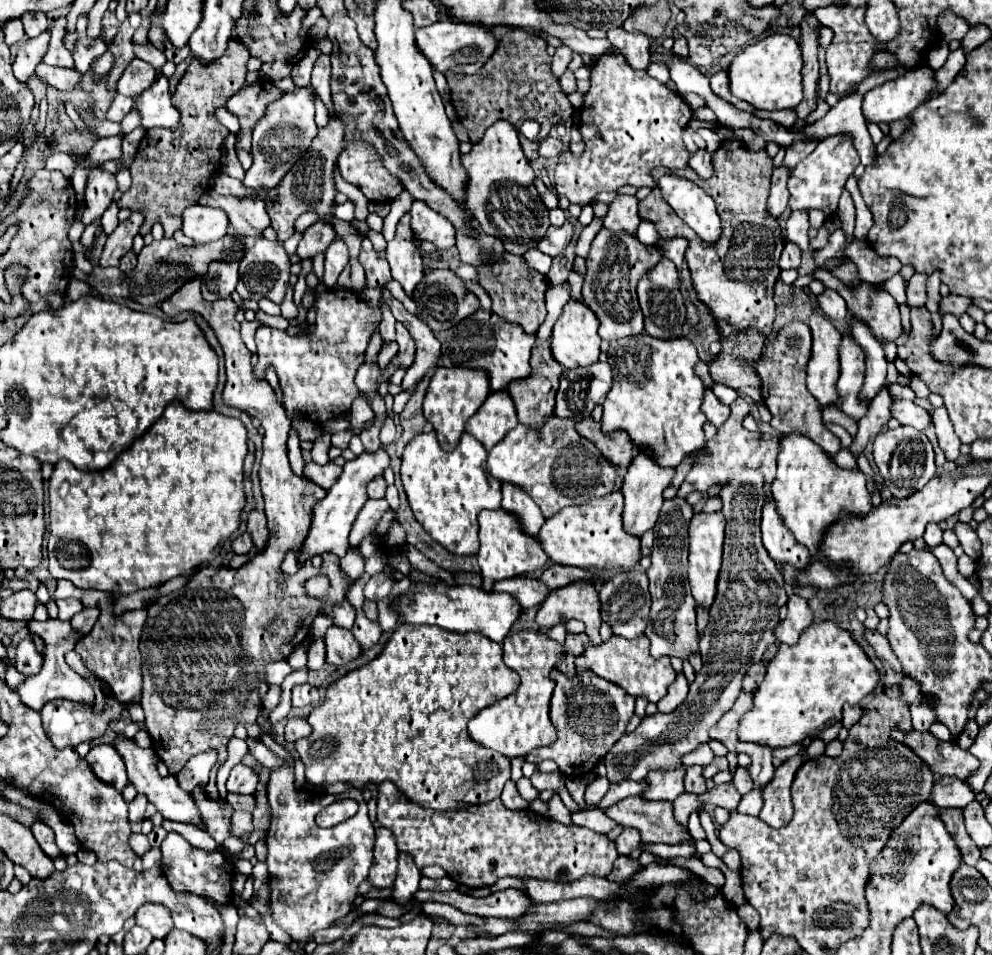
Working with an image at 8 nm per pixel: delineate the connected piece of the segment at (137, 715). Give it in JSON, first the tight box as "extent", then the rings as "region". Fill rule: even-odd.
{"extent":[126,704,146,731],"region":[[[140,704],[126,705],[126,709],[130,714],[130,719],[133,722],[138,722],[140,730],[146,731],[145,715]]]}

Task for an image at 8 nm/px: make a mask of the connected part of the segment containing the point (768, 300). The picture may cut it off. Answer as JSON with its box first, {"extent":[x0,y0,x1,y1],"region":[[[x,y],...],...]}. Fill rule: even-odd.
{"extent":[638,146,784,336],"region":[[[744,146],[736,150],[715,152],[712,156],[714,176],[710,180],[698,178],[690,167],[670,170],[658,167],[652,170],[652,178],[666,174],[679,175],[694,180],[706,190],[716,202],[718,214],[722,218],[722,238],[716,244],[704,244],[664,202],[658,188],[654,188],[644,200],[638,202],[638,214],[642,220],[650,220],[662,238],[682,236],[690,242],[686,250],[686,262],[692,274],[692,286],[702,304],[708,306],[720,336],[732,336],[754,326],[754,320],[762,316],[768,308],[774,308],[774,284],[780,276],[780,254],[784,248],[782,232],[778,220],[766,212],[766,200],[772,176],[772,158],[760,150],[752,152]],[[756,266],[756,268],[750,268]]]}

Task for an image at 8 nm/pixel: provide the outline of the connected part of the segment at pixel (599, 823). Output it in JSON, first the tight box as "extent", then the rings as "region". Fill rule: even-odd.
{"extent":[572,808,616,834],"region":[[[588,808],[584,812],[576,812],[572,814],[572,822],[584,828],[590,828],[594,832],[600,832],[600,834],[606,834],[612,828],[616,828],[616,822],[610,820],[600,808]]]}

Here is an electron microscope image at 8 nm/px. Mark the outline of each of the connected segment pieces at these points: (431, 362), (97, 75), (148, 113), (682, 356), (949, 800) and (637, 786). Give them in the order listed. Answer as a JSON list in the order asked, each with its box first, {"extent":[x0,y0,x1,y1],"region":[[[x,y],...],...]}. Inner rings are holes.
[{"extent":[390,300,440,388],"region":[[[390,300],[390,312],[394,314],[394,318],[398,322],[402,322],[414,344],[416,344],[416,356],[414,356],[414,364],[406,370],[406,376],[404,376],[404,388],[410,388],[414,384],[418,384],[422,380],[422,376],[436,366],[438,358],[440,358],[440,342],[436,340],[436,336],[432,334],[432,330],[422,322],[418,320],[416,316],[412,316],[404,306],[402,302],[398,300]]]},{"extent":[92,50,114,80],"region":[[[106,50],[102,56],[98,56],[94,62],[92,62],[92,72],[94,72],[94,80],[100,80],[102,76],[106,76],[114,66],[114,56],[110,50]]]},{"extent":[136,76,178,130],"region":[[[160,76],[136,102],[140,114],[140,126],[144,130],[150,128],[174,128],[178,126],[178,110],[172,106],[168,78]]]},{"extent":[602,334,704,468],"region":[[[640,334],[624,342],[610,342],[608,364],[614,368],[614,386],[604,402],[602,432],[626,432],[638,450],[654,458],[654,462],[664,468],[674,468],[686,456],[704,448],[704,384],[694,374],[698,360],[694,344],[684,336],[674,340],[658,340],[648,334]],[[626,372],[652,374],[648,374],[648,378],[632,380]]]},{"extent":[928,776,974,808],"region":[[[942,776],[934,782],[928,800],[936,808],[964,808],[970,800],[974,800],[974,792],[966,782],[952,776]]]},{"extent":[600,780,646,810],"region":[[[622,780],[616,784],[610,784],[610,790],[606,792],[606,796],[600,800],[600,808],[606,810],[608,806],[618,804],[620,800],[628,798],[628,796],[640,796],[642,790],[646,788],[646,782],[634,782],[634,780]]]}]

